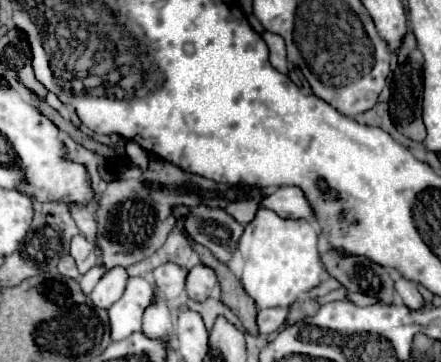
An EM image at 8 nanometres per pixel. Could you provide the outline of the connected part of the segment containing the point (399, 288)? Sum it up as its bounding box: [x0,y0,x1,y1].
[395,277,425,309]

